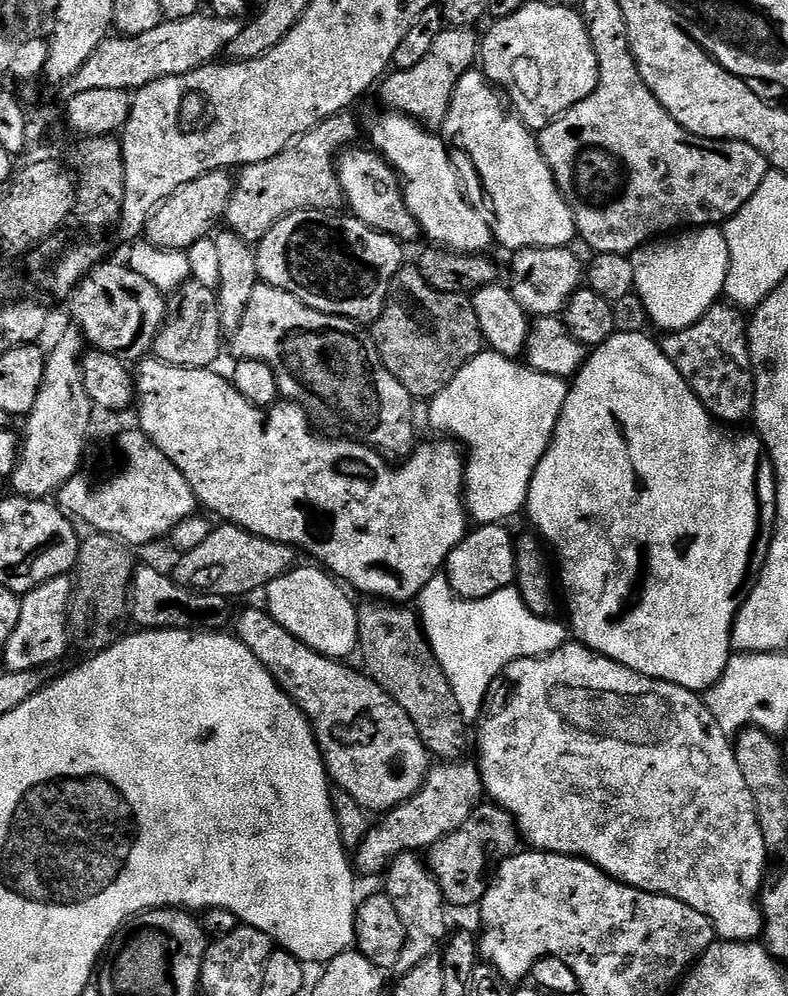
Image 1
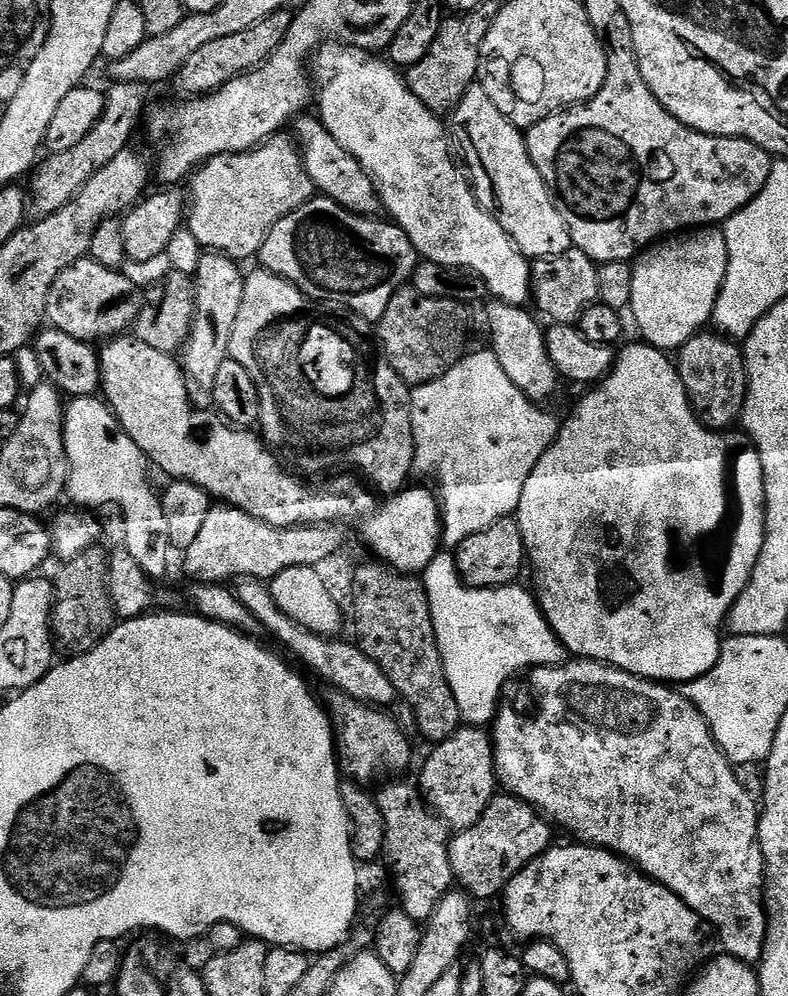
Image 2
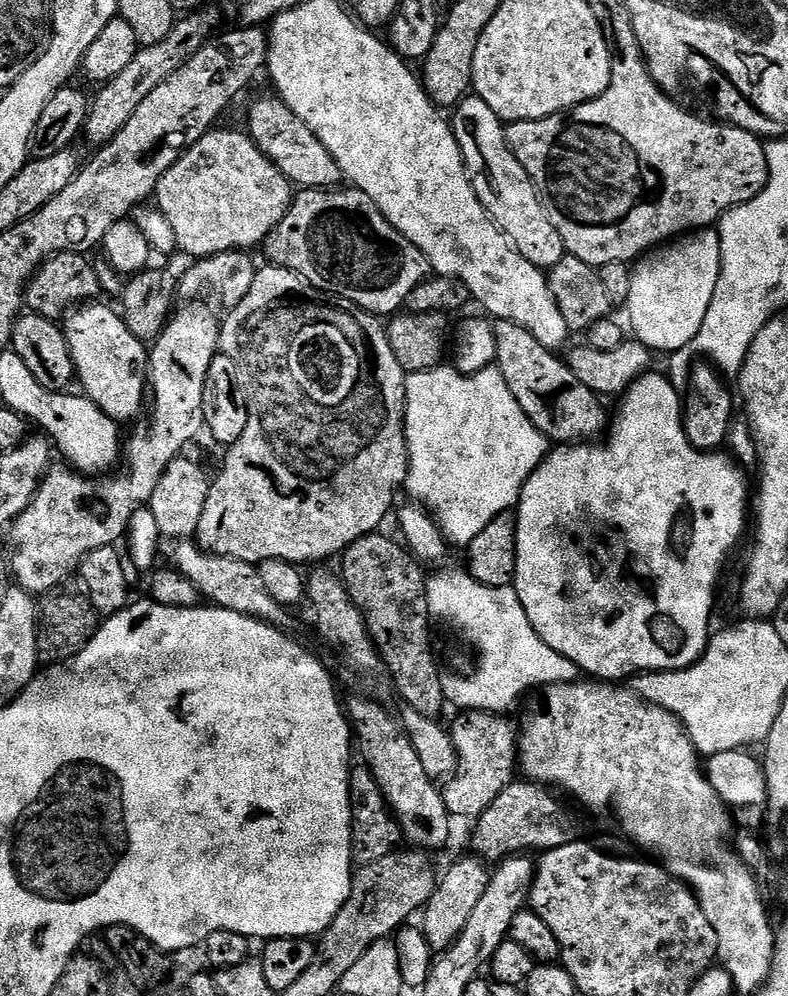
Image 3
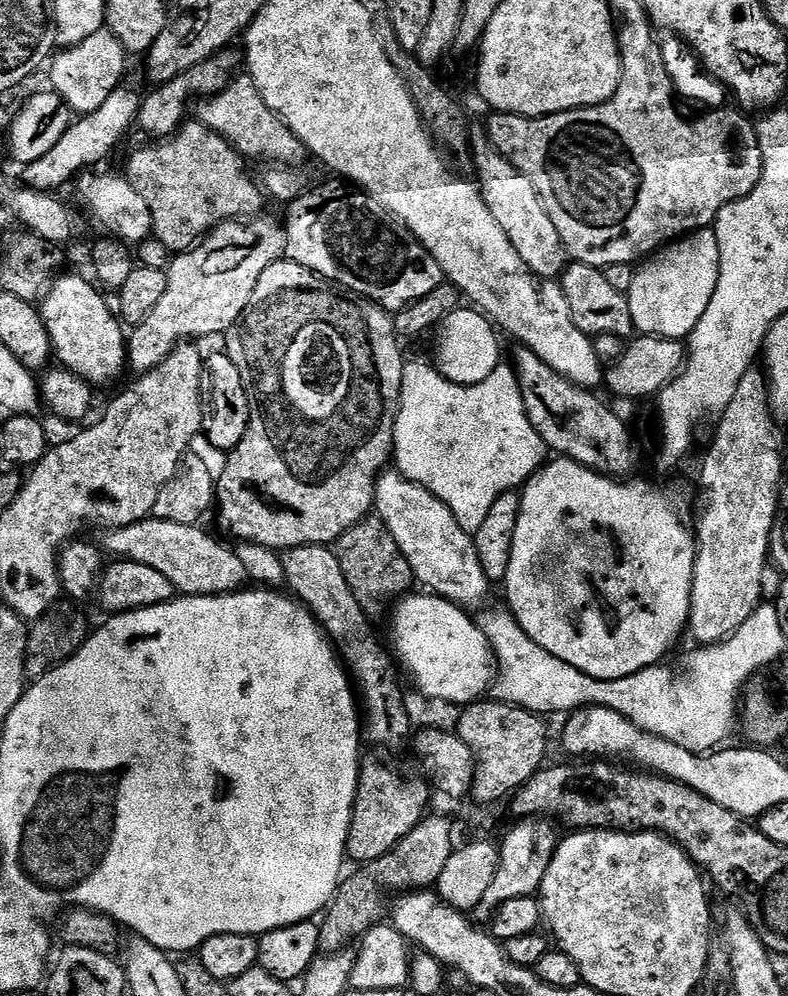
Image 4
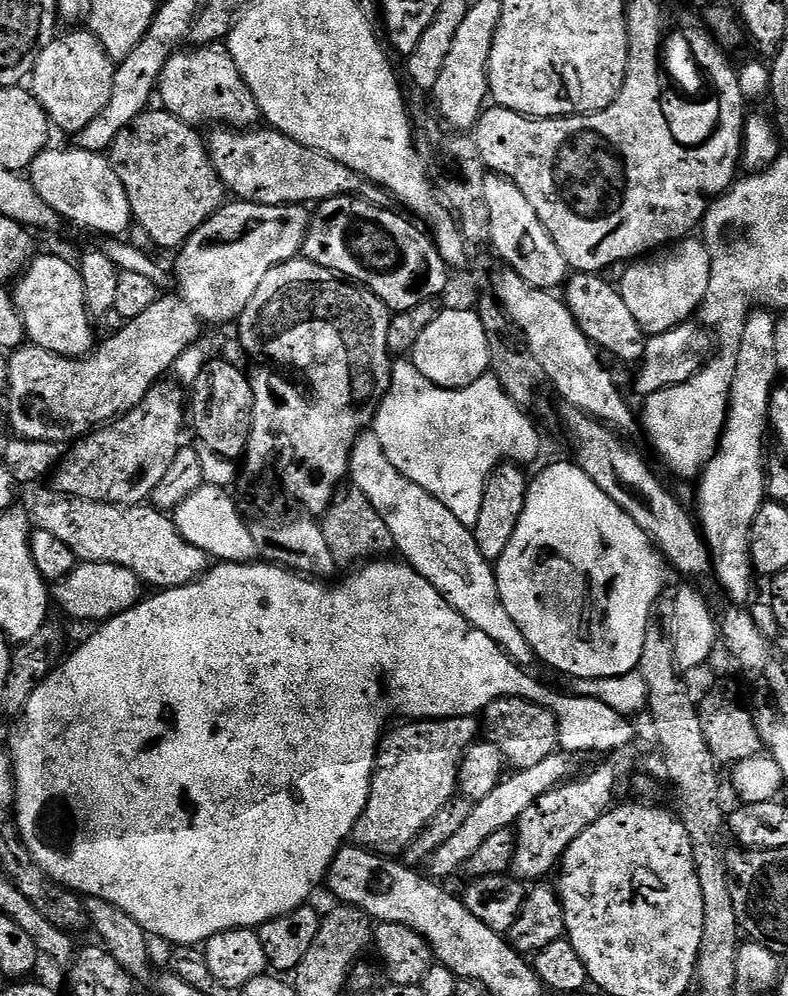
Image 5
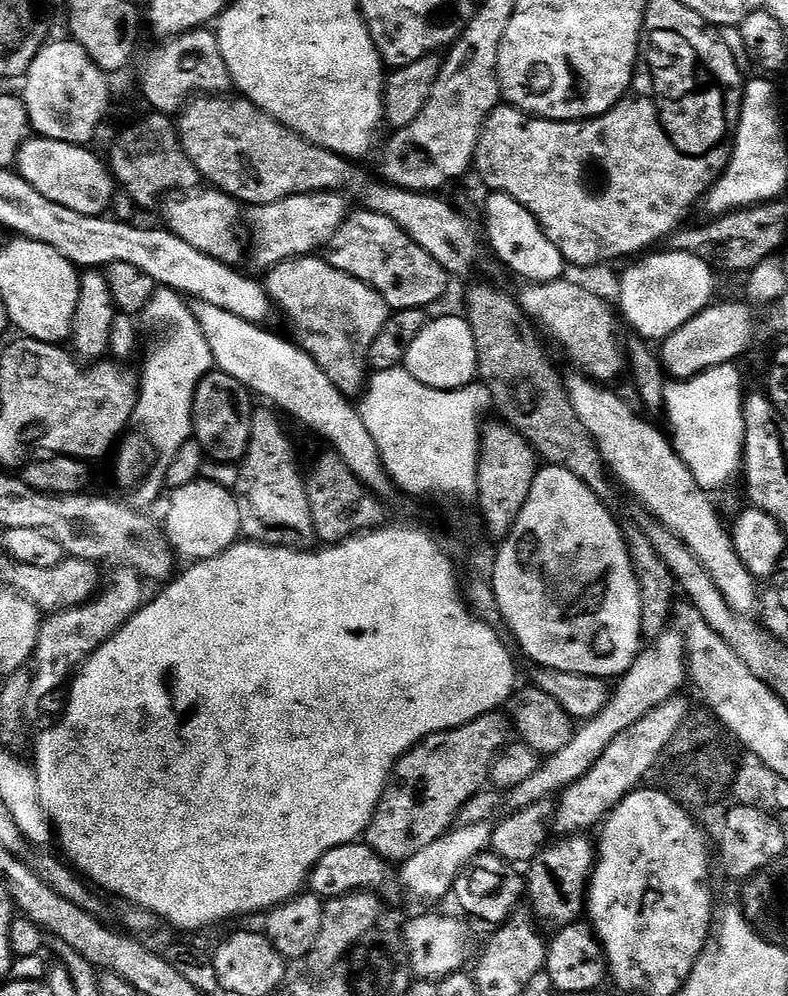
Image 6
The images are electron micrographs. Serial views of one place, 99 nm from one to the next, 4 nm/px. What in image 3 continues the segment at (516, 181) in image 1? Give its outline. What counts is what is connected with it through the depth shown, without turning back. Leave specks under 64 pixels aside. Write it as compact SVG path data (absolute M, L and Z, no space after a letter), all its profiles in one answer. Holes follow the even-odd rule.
M469 94L456 105L450 123L476 196L492 221L508 237L512 247L519 250L529 262L541 270L553 268L566 255L564 243L540 201L536 183L530 174L526 174L518 158L514 158L506 142L505 121L500 120L498 114L494 114L494 110L490 110L490 106L486 106L480 96Z

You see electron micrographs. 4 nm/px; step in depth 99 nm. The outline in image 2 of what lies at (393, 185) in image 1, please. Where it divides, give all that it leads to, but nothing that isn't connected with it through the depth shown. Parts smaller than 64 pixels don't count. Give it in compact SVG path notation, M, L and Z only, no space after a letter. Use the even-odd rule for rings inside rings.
M301 114L294 121L294 139L304 158L304 169L312 179L312 187L319 195L338 202L346 210L359 216L375 217L381 211L380 194L372 176L336 139L328 133L324 123L315 115Z

